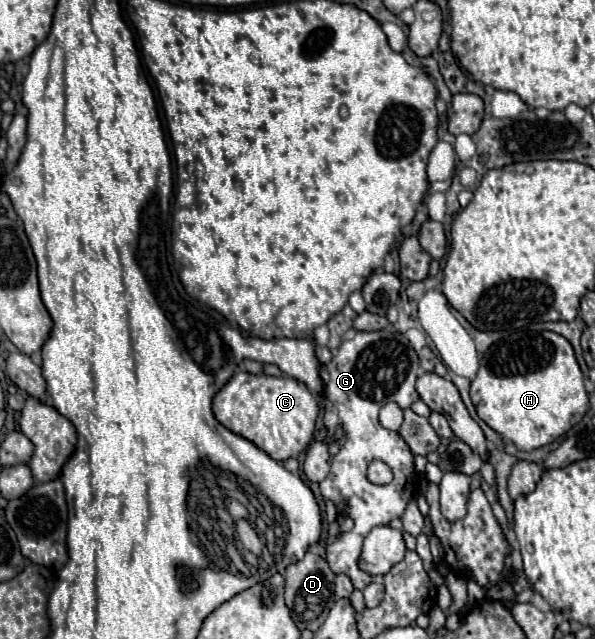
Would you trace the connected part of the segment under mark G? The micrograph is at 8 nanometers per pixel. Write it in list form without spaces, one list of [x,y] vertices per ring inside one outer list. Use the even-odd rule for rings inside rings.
[[[386,329],[372,333],[358,331],[354,339],[342,341],[330,363],[320,367],[326,411],[338,411],[338,419],[342,419],[338,425],[344,427],[348,437],[342,449],[334,455],[332,469],[320,483],[320,489],[324,499],[334,503],[346,501],[348,515],[354,521],[354,529],[350,533],[342,533],[336,543],[326,547],[326,561],[336,575],[348,575],[358,591],[364,591],[364,587],[374,581],[370,575],[358,569],[362,541],[374,527],[400,519],[418,487],[418,473],[414,469],[414,455],[410,453],[410,447],[400,433],[384,429],[378,421],[378,413],[386,403],[396,403],[400,409],[408,409],[418,399],[414,389],[418,369],[418,355],[410,341],[402,333],[392,333]],[[372,459],[380,459],[390,465],[394,471],[394,481],[390,485],[372,485],[366,479],[366,467]]]

